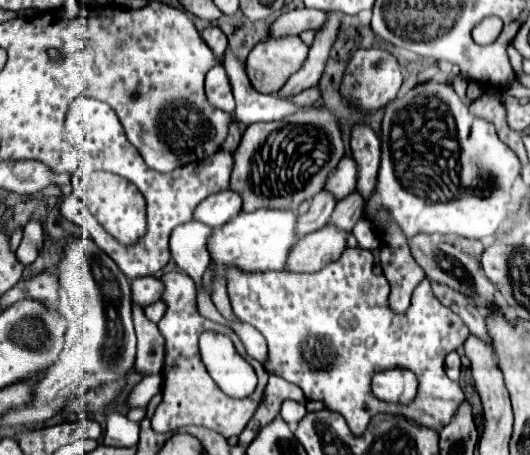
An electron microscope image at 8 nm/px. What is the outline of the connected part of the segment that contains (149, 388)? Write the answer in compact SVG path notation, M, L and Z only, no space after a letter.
M156 375L156 377L144 377L138 385L132 387L128 399L126 399L126 407L132 409L132 407L146 407L148 401L160 393L160 387L162 387L162 375Z

